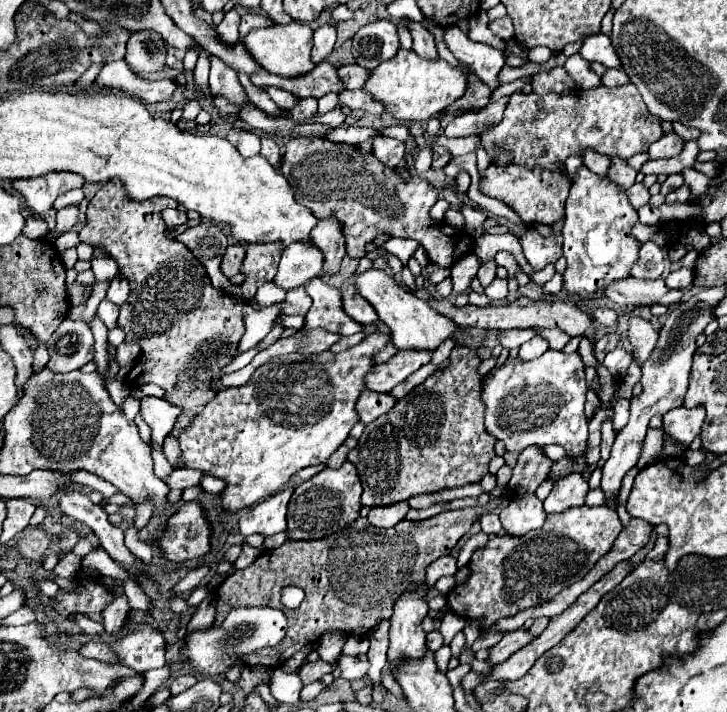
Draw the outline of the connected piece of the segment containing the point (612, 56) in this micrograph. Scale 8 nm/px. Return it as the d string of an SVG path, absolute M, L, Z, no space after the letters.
M603 33L599 35L591 35L585 39L583 47L581 47L581 57L585 57L587 61L599 61L603 63L605 67L611 67L611 69L621 69L619 65L619 57L611 45L611 39Z

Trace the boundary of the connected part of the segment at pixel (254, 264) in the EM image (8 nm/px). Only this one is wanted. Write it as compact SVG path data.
M249 245L247 247L247 255L241 265L241 273L245 275L241 289L247 299L253 299L257 289L263 283L273 281L277 273L279 257L281 257L279 245Z

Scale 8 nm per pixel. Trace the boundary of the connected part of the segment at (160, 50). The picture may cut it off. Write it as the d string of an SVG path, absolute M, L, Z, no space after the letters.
M135 31L129 37L125 61L135 73L157 71L165 65L165 41L159 33L151 31Z

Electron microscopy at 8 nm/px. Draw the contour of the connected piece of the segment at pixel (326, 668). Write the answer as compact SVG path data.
M337 659L333 663L309 663L309 665L301 667L299 677L303 679L305 685L309 685L313 681L319 681L325 673L331 673L335 667L337 667Z

